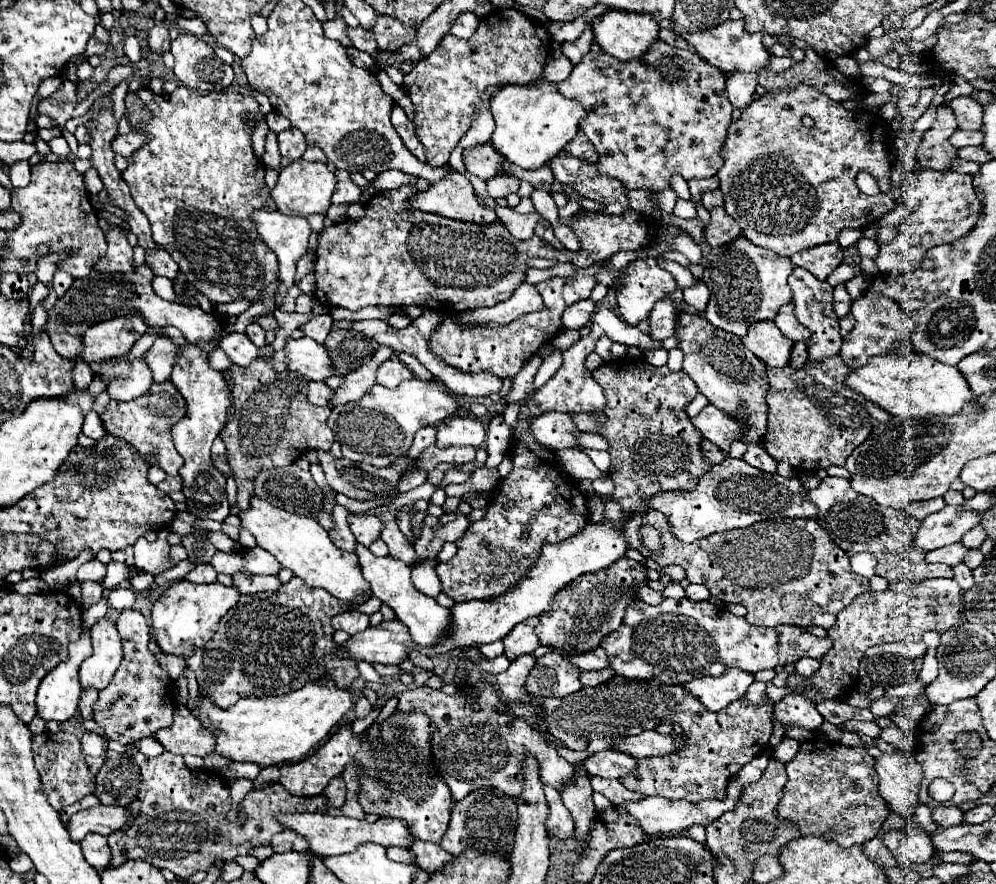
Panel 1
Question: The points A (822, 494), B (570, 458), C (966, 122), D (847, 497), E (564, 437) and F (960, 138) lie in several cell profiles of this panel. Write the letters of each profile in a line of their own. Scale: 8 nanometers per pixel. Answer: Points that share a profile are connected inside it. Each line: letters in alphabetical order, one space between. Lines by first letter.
A D
B
C
E
F

